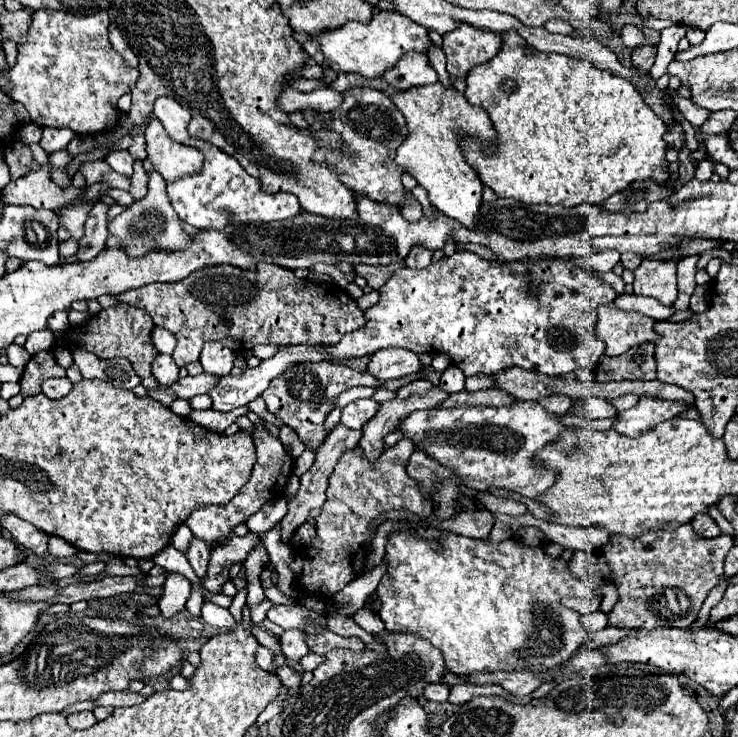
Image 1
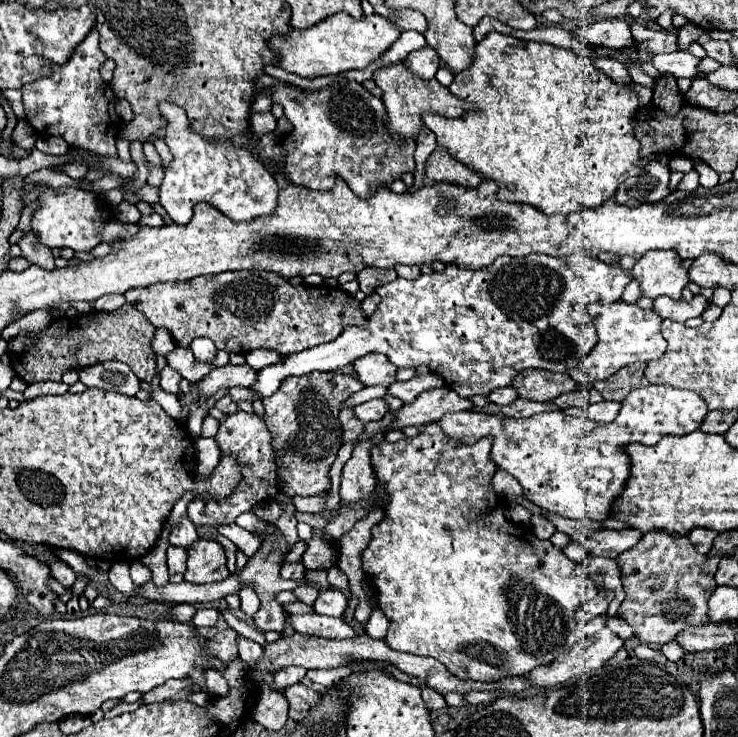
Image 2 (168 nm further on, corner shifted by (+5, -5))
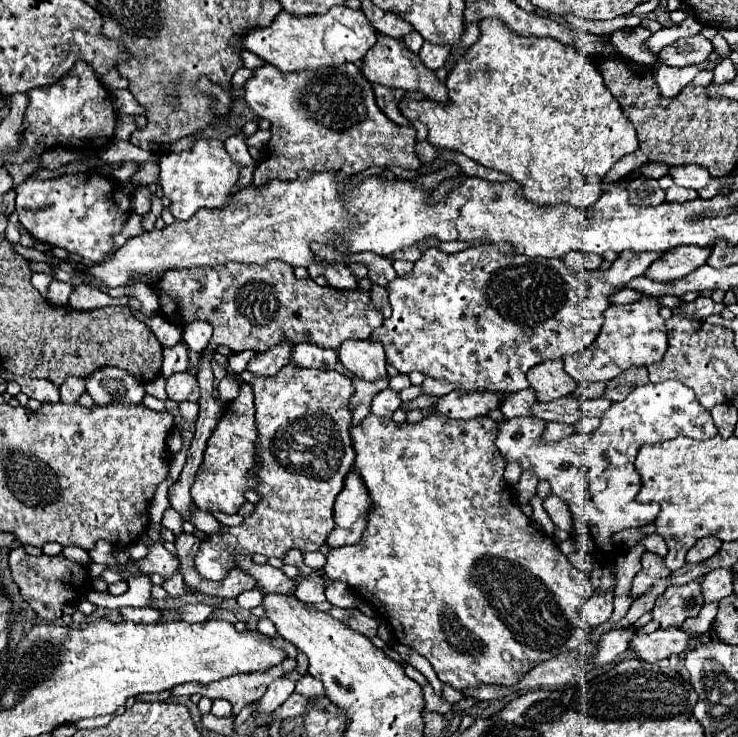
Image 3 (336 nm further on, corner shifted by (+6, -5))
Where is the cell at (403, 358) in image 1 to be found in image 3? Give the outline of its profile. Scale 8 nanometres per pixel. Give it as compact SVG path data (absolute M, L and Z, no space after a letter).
M346 340L338 348L340 362L362 380L380 380L386 378L386 358L384 348L378 342L370 340Z

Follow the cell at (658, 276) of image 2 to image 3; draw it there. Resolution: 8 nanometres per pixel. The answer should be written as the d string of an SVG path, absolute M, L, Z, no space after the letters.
M678 246L664 252L656 262L646 270L646 278L654 282L674 282L696 268L700 268L710 256L710 248L694 248L694 246Z

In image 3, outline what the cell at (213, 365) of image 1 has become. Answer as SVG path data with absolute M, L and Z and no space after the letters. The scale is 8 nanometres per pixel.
M200 320L190 322L190 324L186 324L186 328L182 328L182 340L188 344L188 348L192 352L198 352L198 354L202 354L206 350L210 336L212 336L210 324L200 322Z

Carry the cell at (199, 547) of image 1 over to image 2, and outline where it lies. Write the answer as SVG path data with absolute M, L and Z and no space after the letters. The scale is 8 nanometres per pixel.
M185 514L185 516L181 516L181 520L177 524L173 524L171 534L169 534L169 542L173 546L189 548L195 540L199 540L199 536L195 532L195 526L191 524L191 520L187 520L187 514Z

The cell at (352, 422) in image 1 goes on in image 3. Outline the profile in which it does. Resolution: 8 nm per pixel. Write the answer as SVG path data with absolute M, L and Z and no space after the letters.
M386 388L386 390L382 390L380 394L374 396L370 412L374 416L388 416L388 418L392 418L392 414L400 408L400 404L402 404L402 400L400 400L398 392Z

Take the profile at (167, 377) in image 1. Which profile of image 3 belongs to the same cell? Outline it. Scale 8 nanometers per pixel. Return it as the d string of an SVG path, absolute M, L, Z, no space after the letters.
M178 372L166 378L166 392L168 398L174 402L198 402L200 400L200 386L196 376L192 376L190 372Z

